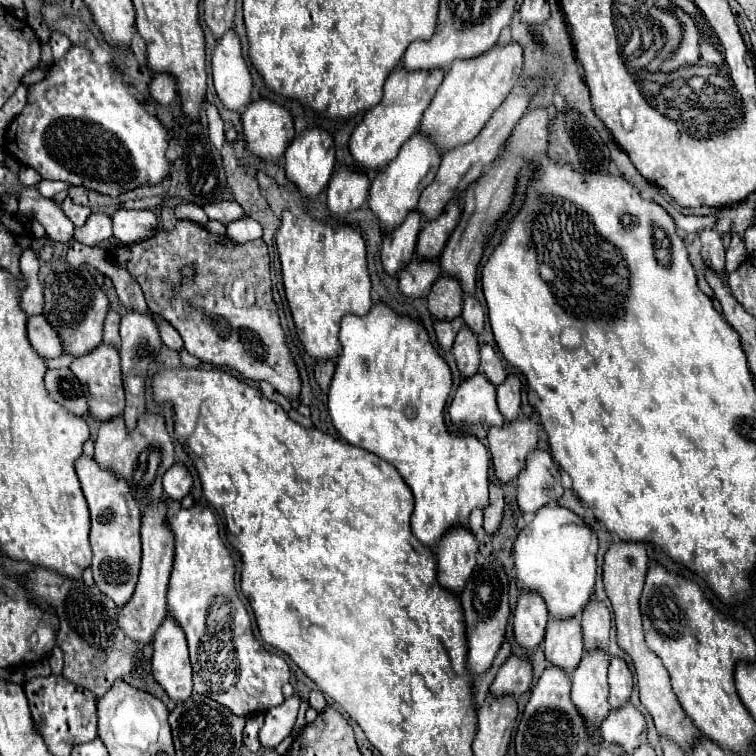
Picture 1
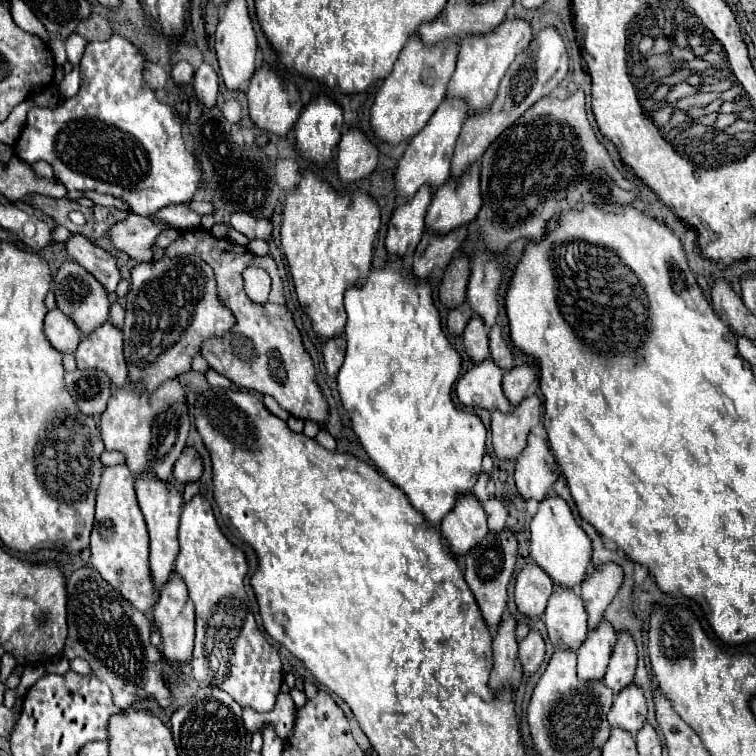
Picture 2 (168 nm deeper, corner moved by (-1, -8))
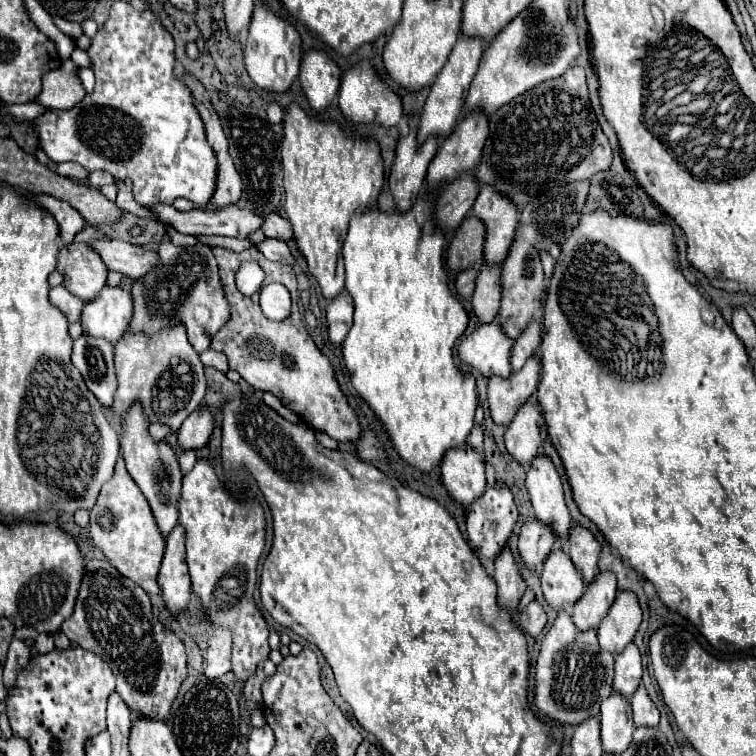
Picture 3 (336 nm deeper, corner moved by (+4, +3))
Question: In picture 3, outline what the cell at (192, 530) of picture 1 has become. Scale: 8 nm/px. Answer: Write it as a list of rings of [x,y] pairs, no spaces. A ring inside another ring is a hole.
[[[199,459],[197,465],[193,467],[191,473],[183,477],[183,491],[179,499],[179,525],[185,529],[185,539],[187,539],[187,565],[189,565],[189,575],[193,583],[193,593],[199,597],[207,621],[213,629],[229,629],[233,633],[233,649],[231,649],[231,673],[235,681],[247,681],[249,677],[255,675],[257,667],[261,661],[269,659],[271,647],[267,643],[269,629],[267,623],[261,615],[261,611],[255,605],[253,591],[255,591],[255,567],[261,557],[263,545],[265,545],[265,515],[253,497],[247,501],[237,501],[233,499],[221,485],[219,477],[215,475],[213,467],[209,461]]]

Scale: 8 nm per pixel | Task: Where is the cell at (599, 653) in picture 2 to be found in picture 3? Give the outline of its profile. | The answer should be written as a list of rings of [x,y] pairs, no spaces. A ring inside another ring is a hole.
[[[599,573],[595,581],[587,587],[585,595],[579,599],[573,611],[573,623],[579,631],[591,631],[601,625],[607,609],[617,595],[617,581],[613,573]]]

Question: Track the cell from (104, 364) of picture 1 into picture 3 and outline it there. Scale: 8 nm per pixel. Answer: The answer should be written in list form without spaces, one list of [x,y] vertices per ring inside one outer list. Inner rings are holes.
[[[105,287],[97,299],[85,303],[81,315],[83,335],[101,337],[111,341],[113,345],[119,343],[119,337],[129,327],[133,315],[133,301],[129,291],[121,287]]]

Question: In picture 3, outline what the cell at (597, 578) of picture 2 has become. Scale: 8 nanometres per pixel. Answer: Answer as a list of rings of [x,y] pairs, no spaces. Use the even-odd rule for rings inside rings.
[[[579,525],[571,527],[567,553],[573,561],[573,565],[583,575],[585,585],[589,585],[589,581],[595,581],[595,575],[599,571],[597,563],[599,563],[599,557],[601,557],[601,545],[593,537],[593,533],[587,531],[585,527],[579,527]]]

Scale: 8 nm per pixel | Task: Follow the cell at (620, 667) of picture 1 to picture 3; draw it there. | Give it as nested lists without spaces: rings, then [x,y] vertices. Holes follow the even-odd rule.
[[[621,591],[615,597],[607,617],[599,625],[597,637],[603,651],[619,655],[635,637],[635,631],[641,623],[641,609],[633,593]]]

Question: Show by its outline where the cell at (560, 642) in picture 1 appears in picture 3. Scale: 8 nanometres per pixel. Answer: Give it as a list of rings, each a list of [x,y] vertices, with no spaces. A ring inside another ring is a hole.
[[[555,547],[549,553],[543,565],[541,589],[543,589],[545,601],[555,611],[569,611],[585,593],[585,583],[579,571],[575,569],[567,553],[559,547]]]

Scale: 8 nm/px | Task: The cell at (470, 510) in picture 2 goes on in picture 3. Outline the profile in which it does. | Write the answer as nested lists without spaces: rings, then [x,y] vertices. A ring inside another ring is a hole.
[[[471,447],[449,449],[441,465],[441,481],[449,497],[467,513],[475,499],[487,489],[485,463],[481,455]]]

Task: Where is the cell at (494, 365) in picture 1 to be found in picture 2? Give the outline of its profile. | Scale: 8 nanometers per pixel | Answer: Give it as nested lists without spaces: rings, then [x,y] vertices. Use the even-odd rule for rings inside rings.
[[[494,324],[490,330],[490,356],[500,364],[500,368],[510,370],[514,366],[514,348],[502,336],[502,326]]]

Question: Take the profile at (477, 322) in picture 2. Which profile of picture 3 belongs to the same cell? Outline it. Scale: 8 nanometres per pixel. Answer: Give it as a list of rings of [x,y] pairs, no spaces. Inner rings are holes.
[[[487,267],[479,269],[477,285],[471,297],[471,307],[479,323],[491,323],[499,311],[499,275],[501,269]]]

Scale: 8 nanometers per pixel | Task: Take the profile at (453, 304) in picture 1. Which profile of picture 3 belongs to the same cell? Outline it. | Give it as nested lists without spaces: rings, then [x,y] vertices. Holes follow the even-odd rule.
[[[467,217],[463,225],[453,233],[447,247],[447,269],[461,273],[461,269],[473,267],[483,259],[483,239],[485,227],[477,217]]]

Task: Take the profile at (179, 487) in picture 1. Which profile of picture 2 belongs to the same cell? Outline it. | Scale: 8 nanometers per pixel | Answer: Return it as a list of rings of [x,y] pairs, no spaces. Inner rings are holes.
[[[192,446],[184,448],[184,452],[180,454],[180,458],[174,464],[174,476],[180,482],[194,482],[194,480],[198,480],[202,476],[202,470],[204,470],[202,458],[200,458],[200,454]]]

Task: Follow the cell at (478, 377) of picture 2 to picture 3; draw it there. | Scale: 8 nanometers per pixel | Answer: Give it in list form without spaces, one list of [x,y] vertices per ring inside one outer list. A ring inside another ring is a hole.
[[[493,321],[489,325],[479,325],[467,339],[459,345],[459,359],[479,371],[483,377],[507,377],[511,373],[509,351],[513,341],[501,331]]]

